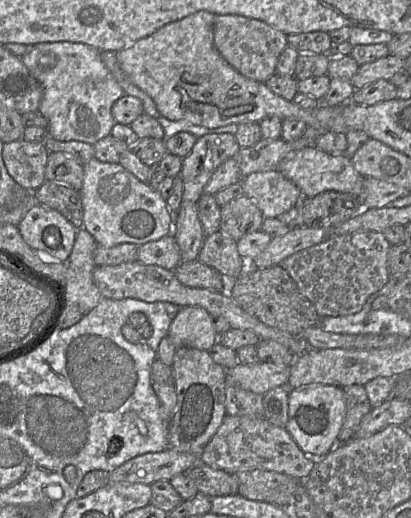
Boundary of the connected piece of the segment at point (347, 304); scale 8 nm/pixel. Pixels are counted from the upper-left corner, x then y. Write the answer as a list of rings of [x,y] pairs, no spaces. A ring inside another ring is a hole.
[[[359,230],[350,234],[330,236],[327,240],[300,250],[280,264],[296,282],[300,292],[313,304],[320,319],[352,315],[360,312],[368,298],[389,281],[388,252],[391,244],[382,232]]]

